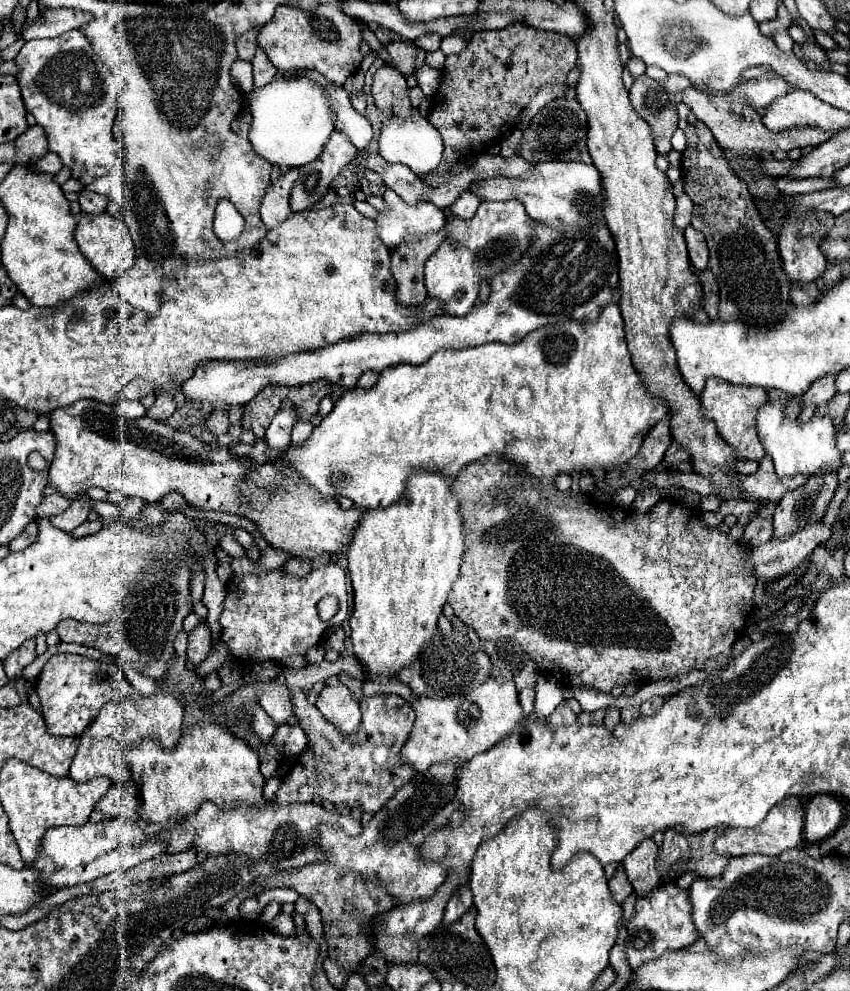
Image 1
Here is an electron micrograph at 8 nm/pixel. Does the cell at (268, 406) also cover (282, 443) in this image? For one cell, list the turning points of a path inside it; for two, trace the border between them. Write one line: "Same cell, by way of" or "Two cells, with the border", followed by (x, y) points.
Two cells, with the border (265, 438), (266, 430), (269, 428), (271, 421), (275, 418), (275, 415), (280, 411), (280, 408), (283, 406)

